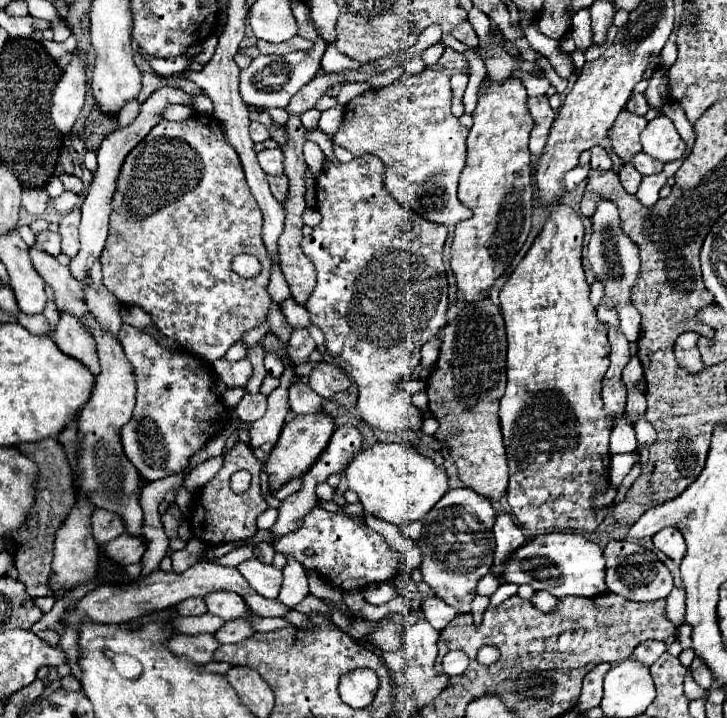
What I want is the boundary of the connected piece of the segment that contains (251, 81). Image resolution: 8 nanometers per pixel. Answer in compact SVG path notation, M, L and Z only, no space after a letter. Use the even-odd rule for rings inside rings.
M316 40L314 48L308 52L290 52L284 56L258 56L252 60L248 68L240 70L240 92L242 100L248 106L262 106L262 108L284 108L290 98L308 84L320 72L320 60L324 56L326 44Z

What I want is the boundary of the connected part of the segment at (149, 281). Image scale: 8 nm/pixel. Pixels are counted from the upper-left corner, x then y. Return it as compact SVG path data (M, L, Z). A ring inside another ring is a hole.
M194 116L186 122L170 122L170 120L162 120L158 122L148 136L130 150L130 154L126 156L122 168L120 168L120 176L116 180L116 192L112 198L112 212L110 212L110 232L108 232L108 242L106 248L100 256L100 264L102 264L102 274L104 274L104 286L118 298L120 304L124 306L138 306L144 312L150 314L154 326L174 338L180 346L184 346L188 352L208 360L208 362L216 362L220 360L228 348L240 340L242 332L252 330L256 326L260 326L268 314L268 306L270 306L270 296L268 296L268 280L270 280L270 258L266 256L266 248L262 242L262 210L258 210L258 202L254 200L254 196L250 196L250 188L246 188L246 178L242 172L242 164L238 160L238 154L234 152L234 148L230 148L230 144L226 144L226 136L222 136L222 128L218 124L218 120L214 120L212 116ZM238 254L252 254L260 260L262 270L258 276L254 278L242 278L240 274L236 274L232 270L232 258Z

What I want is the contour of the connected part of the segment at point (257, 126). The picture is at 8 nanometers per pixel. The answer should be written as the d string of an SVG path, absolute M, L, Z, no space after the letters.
M252 122L250 124L250 136L252 136L252 142L264 142L268 140L268 130L260 124L260 122Z

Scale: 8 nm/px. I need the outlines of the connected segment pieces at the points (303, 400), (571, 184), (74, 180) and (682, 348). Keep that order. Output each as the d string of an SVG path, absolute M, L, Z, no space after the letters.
M294 382L290 386L290 408L294 414L310 414L322 408L322 396L316 394L308 384Z
M590 163L586 164L586 166L576 166L576 168L572 168L570 172L566 172L566 174L564 174L564 190L566 190L566 192L572 192L582 180L586 180L588 168L591 168Z
M60 174L58 176L60 180L62 180L62 184L64 184L64 188L68 190L68 192L74 192L74 194L82 194L82 180L78 178L78 176L74 176L74 174Z
M684 332L674 342L676 360L690 374L700 374L702 368L704 368L702 356L700 356L700 350L698 350L698 340L700 340L700 334Z

